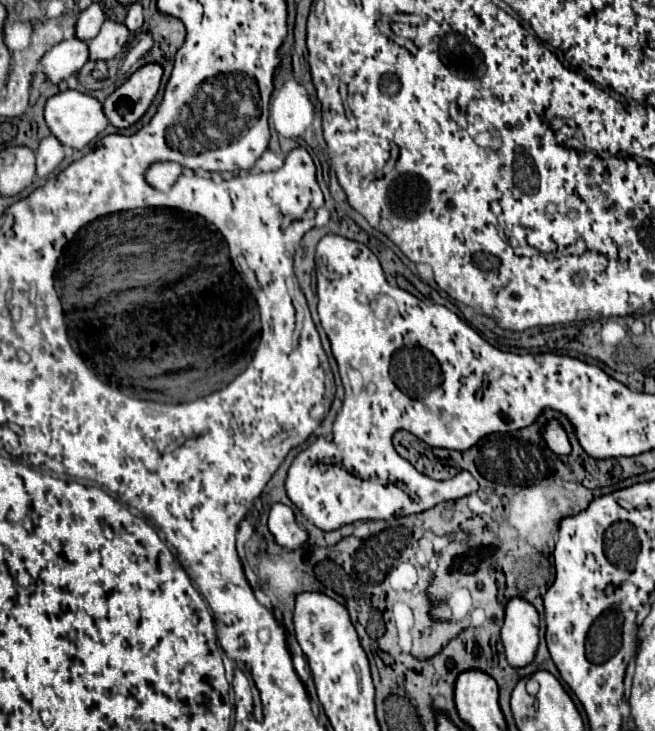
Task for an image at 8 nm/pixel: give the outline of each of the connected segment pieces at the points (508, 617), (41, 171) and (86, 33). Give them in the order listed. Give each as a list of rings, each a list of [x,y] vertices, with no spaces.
[[[512,597],[504,607],[502,643],[512,667],[524,667],[538,647],[538,611],[524,597]]]
[[[52,135],[42,139],[40,147],[36,149],[36,173],[38,173],[38,177],[46,177],[48,173],[52,173],[60,165],[62,159],[64,159],[64,147],[60,145],[60,141],[56,141],[56,137],[52,137]]]
[[[92,3],[86,11],[80,13],[78,23],[76,23],[76,37],[82,41],[90,41],[98,35],[102,23],[104,23],[104,11],[100,7],[100,3]]]

